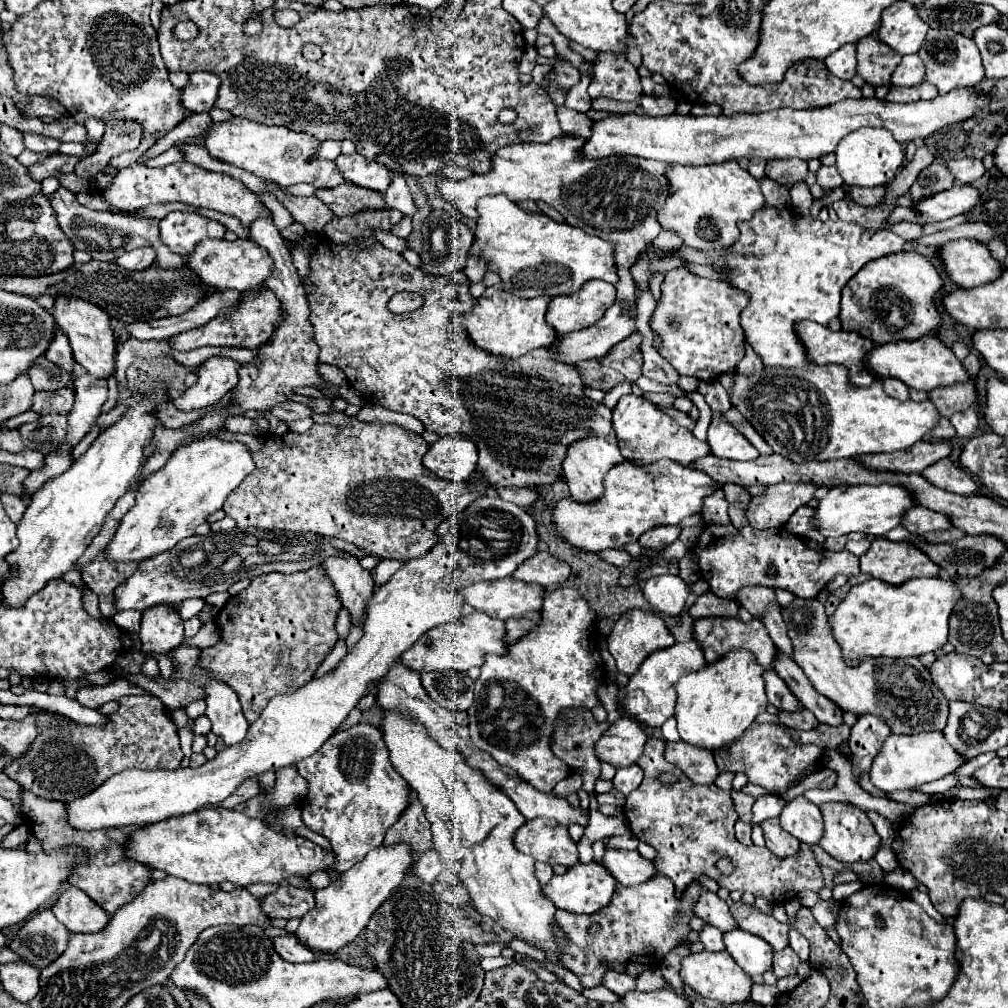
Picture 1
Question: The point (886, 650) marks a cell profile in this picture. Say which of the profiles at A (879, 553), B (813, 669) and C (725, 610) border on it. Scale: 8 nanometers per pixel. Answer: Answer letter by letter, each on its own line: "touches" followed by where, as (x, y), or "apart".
A: touches (905, 580)
B: touches (865, 656)
C: apart

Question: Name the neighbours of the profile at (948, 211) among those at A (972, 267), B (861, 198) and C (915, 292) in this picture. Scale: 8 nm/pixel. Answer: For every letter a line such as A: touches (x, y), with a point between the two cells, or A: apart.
A: apart
B: apart
C: apart

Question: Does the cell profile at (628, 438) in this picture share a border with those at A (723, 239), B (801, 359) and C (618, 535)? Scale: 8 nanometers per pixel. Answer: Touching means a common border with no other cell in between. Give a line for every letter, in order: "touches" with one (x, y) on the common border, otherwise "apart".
A: apart
B: apart
C: touches (656, 460)

